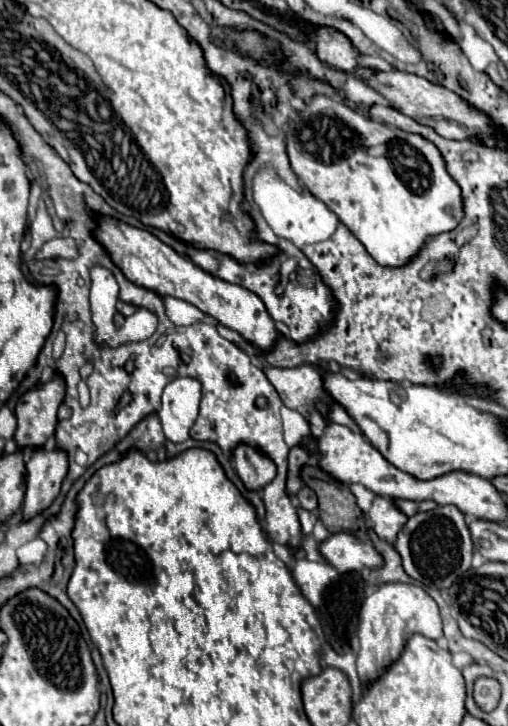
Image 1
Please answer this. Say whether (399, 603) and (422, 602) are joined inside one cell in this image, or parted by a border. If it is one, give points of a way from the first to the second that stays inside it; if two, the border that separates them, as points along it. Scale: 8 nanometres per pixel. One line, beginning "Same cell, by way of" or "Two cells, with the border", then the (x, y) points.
Same cell, by way of (410, 604)

